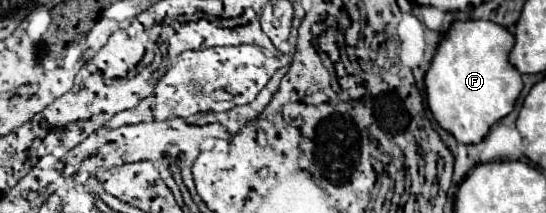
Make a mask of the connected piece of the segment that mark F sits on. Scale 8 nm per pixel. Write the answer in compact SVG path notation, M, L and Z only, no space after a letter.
M455 21L445 33L425 75L427 105L435 121L463 145L479 143L489 127L509 115L523 89L521 73L509 63L515 37L493 21Z

